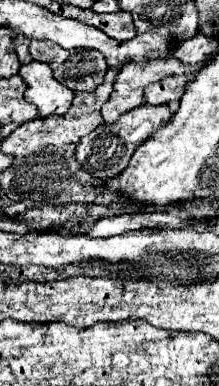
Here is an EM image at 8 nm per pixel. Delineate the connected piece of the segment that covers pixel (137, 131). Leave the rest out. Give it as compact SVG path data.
M142 104L138 108L132 108L126 114L122 114L114 124L102 124L94 132L84 136L84 140L80 140L80 146L76 146L76 160L94 178L108 180L108 178L116 176L118 172L122 172L128 166L128 160L136 152L136 148L144 140L148 140L156 130L160 130L164 124L168 124L170 118L172 118L172 114L166 106Z

